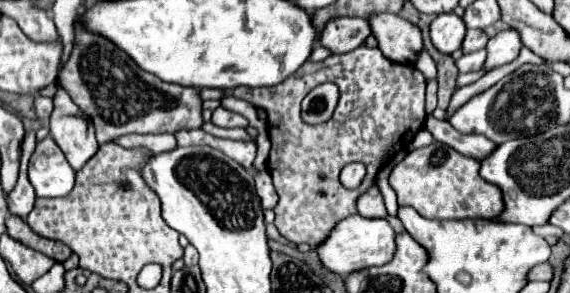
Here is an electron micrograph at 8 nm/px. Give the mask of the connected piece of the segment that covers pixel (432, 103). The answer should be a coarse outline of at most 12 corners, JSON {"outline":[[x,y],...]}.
{"outline":[[427,81],[427,115],[437,107],[437,81]]}

